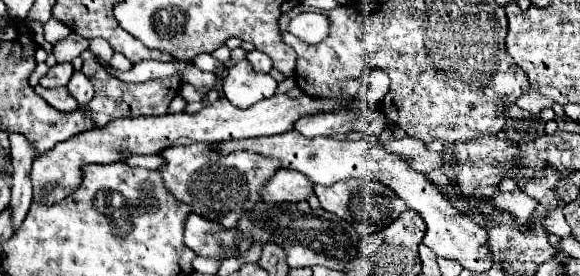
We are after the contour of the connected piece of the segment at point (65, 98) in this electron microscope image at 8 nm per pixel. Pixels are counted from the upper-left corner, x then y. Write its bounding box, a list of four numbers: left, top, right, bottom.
[34,85,78,113]

